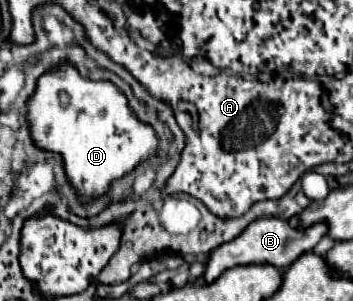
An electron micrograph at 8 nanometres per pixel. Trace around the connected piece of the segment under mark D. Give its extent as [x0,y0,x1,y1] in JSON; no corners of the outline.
[27,62,159,204]

